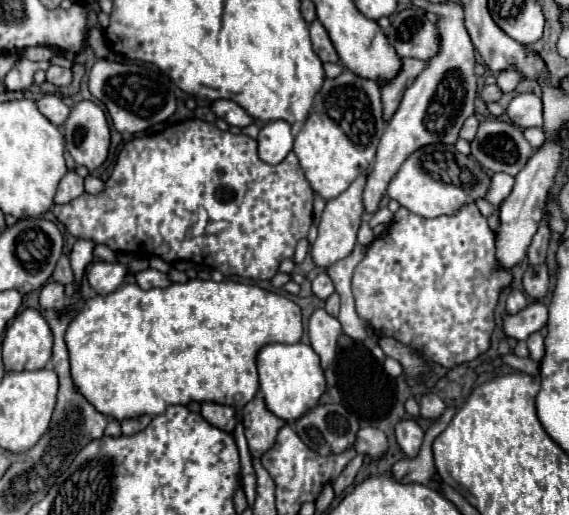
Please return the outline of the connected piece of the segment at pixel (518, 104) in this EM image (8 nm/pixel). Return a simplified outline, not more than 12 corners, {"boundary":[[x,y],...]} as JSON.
{"boundary":[[518,94],[506,112],[518,128],[542,128],[542,98]]}

